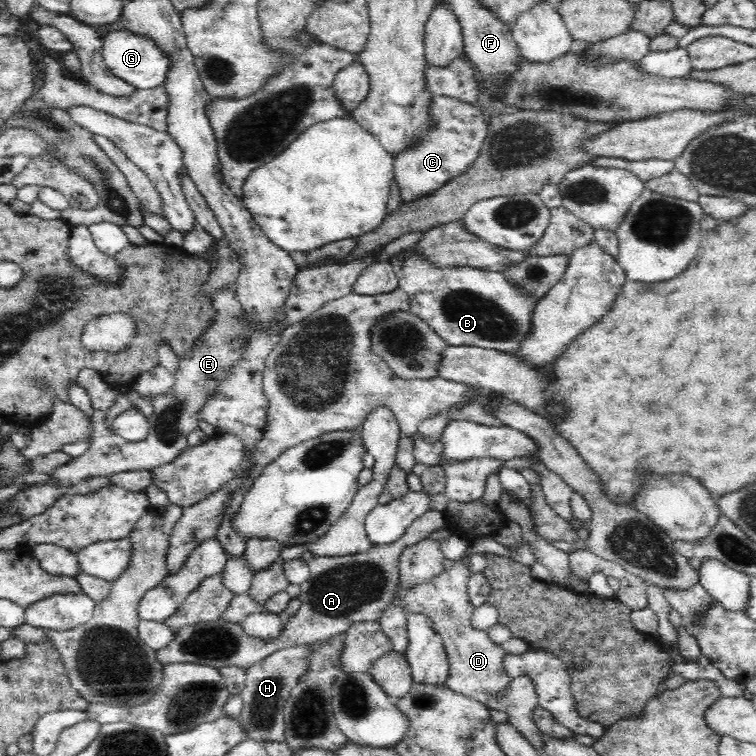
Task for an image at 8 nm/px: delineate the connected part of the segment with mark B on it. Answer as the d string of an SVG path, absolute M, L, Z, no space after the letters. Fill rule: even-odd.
M409 249L404 250L398 256L393 257L390 260L390 264L393 270L398 276L399 287L403 291L406 291L410 295L410 312L415 314L420 320L423 320L448 344L455 347L465 347L465 346L476 346L480 348L489 348L502 351L503 353L513 353L517 354L522 350L522 345L527 342L527 339L533 334L533 314L534 308L537 307L538 302L540 302L540 297L528 292L522 285L514 283L506 277L502 272L489 272L489 271L478 271L474 268L463 267L463 268L450 268L450 269L436 269L426 263L426 261L416 257L411 254ZM400 260L407 260L404 265L400 265Z

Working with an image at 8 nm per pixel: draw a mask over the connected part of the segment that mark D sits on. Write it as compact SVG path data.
M462 558L454 561L450 570L444 569L438 576L429 579L426 584L408 588L404 591L398 586L396 597L406 613L424 613L434 622L436 631L440 633L448 660L450 661L450 679L446 687L467 698L488 702L488 696L504 690L510 684L503 669L504 655L508 652L494 644L486 632L474 630L471 627L471 614L474 608L470 606L467 595L467 582L472 574Z

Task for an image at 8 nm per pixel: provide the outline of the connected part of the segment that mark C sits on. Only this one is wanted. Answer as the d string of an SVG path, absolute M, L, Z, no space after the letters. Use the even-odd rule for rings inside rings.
M434 96L430 112L438 117L438 128L426 134L420 144L414 144L414 148L398 154L394 160L393 180L397 184L399 200L403 204L434 195L450 179L464 175L481 155L488 132L488 121L478 108L449 96Z

